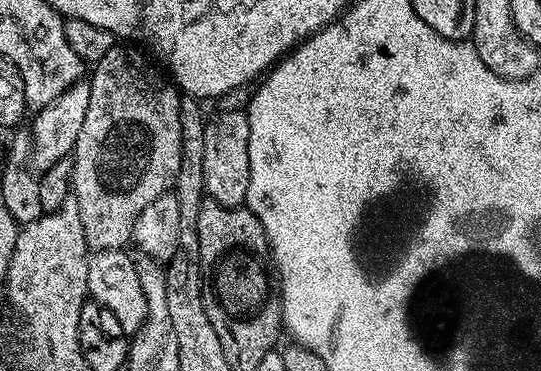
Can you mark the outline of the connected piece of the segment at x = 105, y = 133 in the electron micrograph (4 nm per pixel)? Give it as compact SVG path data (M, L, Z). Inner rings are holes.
M117 45L101 57L101 61L94 64L92 75L89 75L91 88L89 89L89 110L85 112L85 121L81 124L81 133L77 133L73 158L73 177L71 185L73 197L77 201L77 209L81 213L81 225L85 233L85 241L92 252L96 251L118 251L126 248L132 242L131 234L135 228L137 217L141 217L141 209L145 205L153 205L157 197L168 194L174 188L177 169L181 169L181 113L179 112L180 92L166 78L162 79L141 56L138 55L130 46Z

